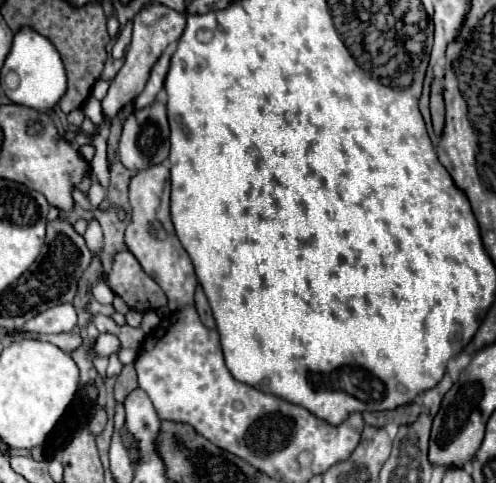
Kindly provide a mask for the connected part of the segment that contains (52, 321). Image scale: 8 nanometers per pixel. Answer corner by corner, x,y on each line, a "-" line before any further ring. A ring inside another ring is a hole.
59,304
31,318
23,326
23,330
41,334
59,334
59,332
71,332
75,324
77,324
77,312
73,304

